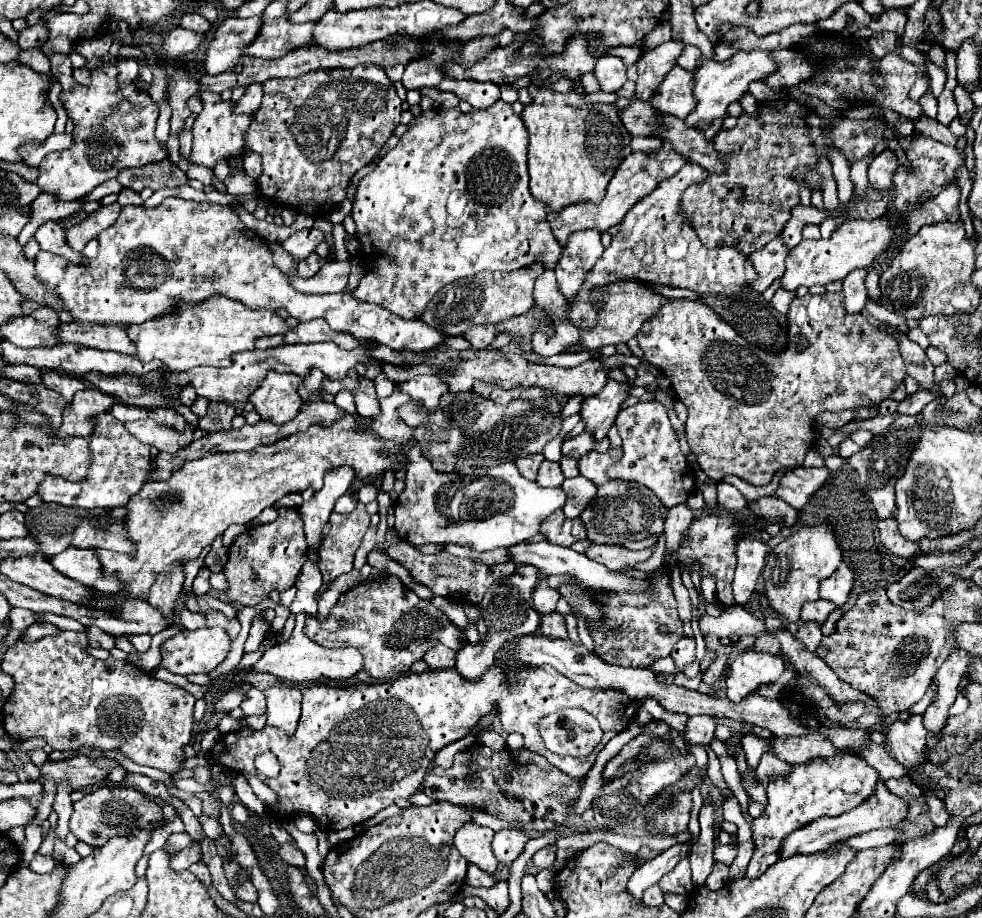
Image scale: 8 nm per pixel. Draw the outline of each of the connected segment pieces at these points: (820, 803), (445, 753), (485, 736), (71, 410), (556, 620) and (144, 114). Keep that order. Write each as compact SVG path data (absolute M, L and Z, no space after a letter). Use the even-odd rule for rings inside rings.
M849 748L831 758L813 758L805 764L795 764L791 774L771 776L767 786L767 806L763 814L751 824L757 850L753 852L745 876L761 876L769 866L773 866L779 860L783 840L797 828L803 828L821 816L839 816L863 804L875 790L877 780L879 772L875 772L875 768L863 760L863 756Z
M467 735L461 740L457 740L445 746L435 755L435 766L445 766L445 769L449 768L453 763L454 755L462 750L467 749L475 742L476 738L473 735Z
M483 732L483 734L479 734L479 742L483 742L485 746L489 746L495 752L501 752L503 746L505 746L503 736L499 736L497 732Z
M87 388L83 392L77 392L73 402L63 412L61 428L55 432L51 432L51 428L49 428L49 434L57 436L57 438L67 438L67 436L87 438L95 430L93 420L101 412L109 412L115 402L117 400L113 396L109 396L97 388Z
M551 612L547 616L541 616L541 626L539 632L543 636L567 636L565 630L565 618L559 612Z
M51 54L51 74L61 82L63 90L59 94L61 104L75 124L73 144L67 150L51 152L39 164L37 186L45 192L57 194L61 200L77 200L91 192L95 186L117 178L123 168L141 168L151 162L161 162L167 158L167 148L155 138L155 120L159 108L147 92L141 92L133 82L121 84L117 80L119 68L113 64L101 64L91 70L91 82L87 86L73 78L73 64L69 54ZM127 100L135 104L131 112L109 112L105 116L105 104L119 104Z

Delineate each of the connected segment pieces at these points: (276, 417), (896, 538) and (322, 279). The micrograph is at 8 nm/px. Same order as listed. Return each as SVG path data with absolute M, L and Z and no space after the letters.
M269 372L263 384L249 396L249 402L253 402L263 420L285 424L287 420L295 418L295 412L299 412L303 404L297 394L301 380L303 378L295 374Z
M887 518L887 520L881 520L879 522L879 538L885 548L901 558L917 558L921 554L921 548L919 548L919 542L909 542L905 540L899 530L897 530L897 520L895 518Z
M333 260L327 262L313 278L299 278L297 274L291 276L291 284L295 290L303 294L333 294L343 292L349 278L349 260Z

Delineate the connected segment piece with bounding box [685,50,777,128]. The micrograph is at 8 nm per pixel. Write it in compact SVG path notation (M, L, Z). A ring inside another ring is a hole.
M739 50L725 62L703 64L703 68L697 68L693 72L695 74L695 98L697 98L699 106L695 108L695 112L691 112L685 118L685 124L689 128L699 128L699 126L705 126L705 124L713 122L715 118L721 118L731 102L737 102L747 94L751 82L765 80L775 70L777 70L777 64L775 64L769 50L749 50L749 52Z

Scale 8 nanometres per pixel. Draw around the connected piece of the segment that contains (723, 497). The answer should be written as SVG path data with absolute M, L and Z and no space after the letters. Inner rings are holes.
M717 484L717 498L719 498L719 506L723 506L725 510L733 512L733 514L745 514L747 508L747 500L743 498L743 494L733 488L731 484Z

